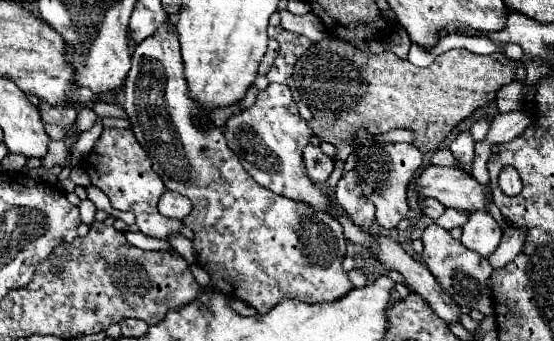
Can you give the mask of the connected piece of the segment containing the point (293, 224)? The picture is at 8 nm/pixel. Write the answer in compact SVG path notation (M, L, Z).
M170 18L166 24L140 42L132 54L132 68L126 76L124 102L122 108L132 122L132 132L140 146L146 150L154 172L164 180L166 188L188 196L192 200L192 212L184 218L184 226L194 232L194 248L198 254L198 264L208 270L212 284L206 290L236 298L256 308L258 314L270 312L282 298L294 298L308 304L334 302L346 296L354 286L342 268L346 256L346 238L338 220L330 218L326 212L314 212L308 204L294 202L290 198L278 196L260 184L250 180L250 174L242 168L234 152L226 146L224 134L212 126L200 130L190 120L190 110L196 104L188 98L184 64L180 56L178 32Z

